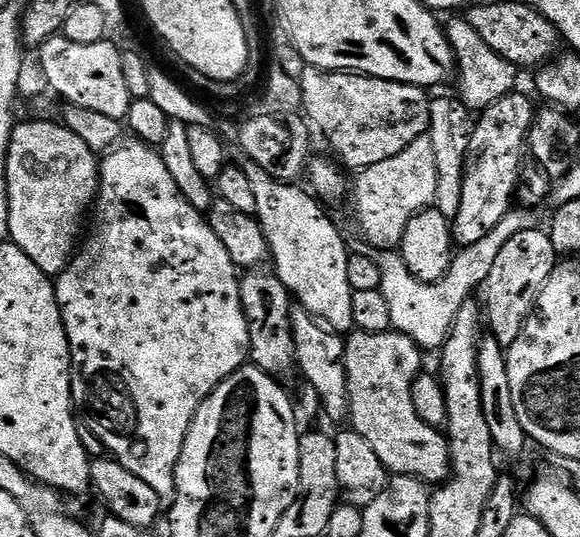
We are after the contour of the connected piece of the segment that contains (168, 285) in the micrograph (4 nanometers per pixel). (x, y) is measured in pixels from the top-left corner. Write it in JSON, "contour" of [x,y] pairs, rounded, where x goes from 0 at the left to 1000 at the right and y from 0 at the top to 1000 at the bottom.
{"contour":[[[240,263],[209,264],[193,276],[171,298],[169,304],[169,354],[162,372],[162,399],[155,408],[155,421],[136,454],[134,466],[119,482],[116,497],[95,514],[97,559],[103,570],[107,605],[114,613],[117,641],[124,652],[124,682],[140,700],[178,698],[184,695],[193,702],[205,702],[221,715],[228,728],[234,728],[234,752],[226,764],[231,778],[238,784],[241,810],[248,810],[248,834],[241,840],[241,870],[234,870],[231,888],[252,896],[259,911],[276,914],[278,939],[295,939],[303,927],[303,901],[298,898],[303,860],[314,844],[317,818],[338,775],[338,762],[359,741],[359,736],[390,702],[397,702],[414,683],[429,674],[428,652],[428,607],[414,559],[414,512],[410,499],[402,490],[397,471],[390,471],[390,456],[376,449],[369,426],[362,426],[357,406],[347,395],[333,389],[307,359],[307,345],[300,345],[300,333],[293,330],[293,318],[286,315],[283,294],[274,279],[257,274],[253,266]]]}

